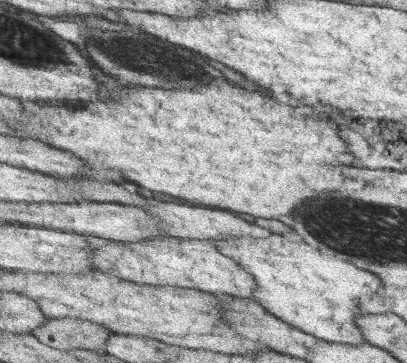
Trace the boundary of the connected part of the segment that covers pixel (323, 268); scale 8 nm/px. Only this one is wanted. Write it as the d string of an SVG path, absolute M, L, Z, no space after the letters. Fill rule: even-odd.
M281 236L267 238L230 237L215 242L224 256L239 262L246 271L256 276L258 287L253 298L276 318L299 328L309 335L343 344L365 344L365 336L357 328L359 298L377 292L383 282L373 272L361 270L355 264L327 256L305 242L291 242Z

